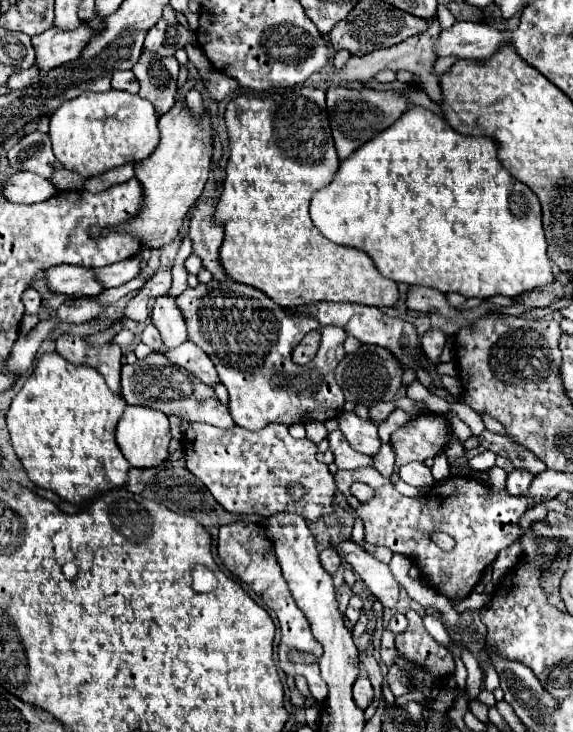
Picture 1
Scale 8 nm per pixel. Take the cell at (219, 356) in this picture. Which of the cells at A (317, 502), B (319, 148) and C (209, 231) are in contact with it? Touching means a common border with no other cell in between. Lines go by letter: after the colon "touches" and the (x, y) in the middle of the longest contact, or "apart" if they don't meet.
A: touches (262, 428)
B: touches (260, 291)
C: touches (219, 279)

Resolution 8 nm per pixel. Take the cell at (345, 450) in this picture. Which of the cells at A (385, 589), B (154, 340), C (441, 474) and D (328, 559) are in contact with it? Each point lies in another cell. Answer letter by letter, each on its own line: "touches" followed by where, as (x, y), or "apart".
A: apart
B: apart
C: apart
D: apart

